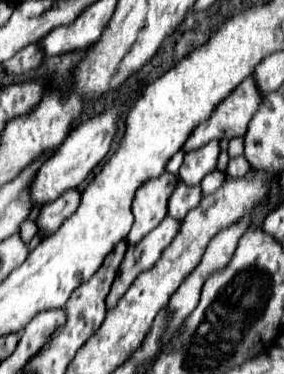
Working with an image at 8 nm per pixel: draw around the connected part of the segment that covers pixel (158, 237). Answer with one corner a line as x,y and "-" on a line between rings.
166,217
154,231
150,231
136,245
128,243
122,265
118,267
118,277
114,277
114,285
106,299
106,311
118,305
118,301
122,299
122,293
126,293
126,289
130,287
130,281
134,281
138,273
150,269
158,261
162,249
174,239
178,229
180,229
180,221

